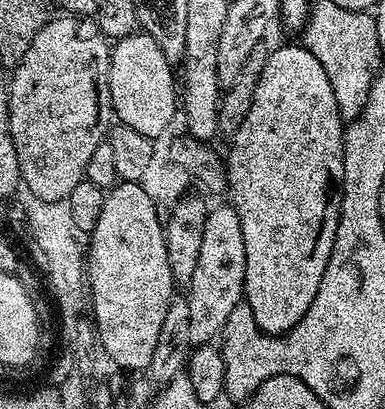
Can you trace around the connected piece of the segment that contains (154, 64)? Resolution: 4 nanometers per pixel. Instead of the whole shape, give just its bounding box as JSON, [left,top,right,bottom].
[106,32,178,140]

